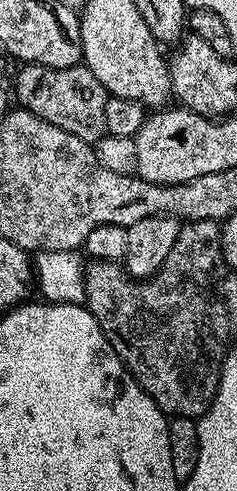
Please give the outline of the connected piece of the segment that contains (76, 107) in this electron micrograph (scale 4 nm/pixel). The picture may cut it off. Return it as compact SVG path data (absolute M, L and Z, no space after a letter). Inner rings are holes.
M49 66L23 67L24 71L16 78L16 98L23 109L28 110L34 116L78 136L78 140L89 144L95 144L106 134L106 100L110 97L102 84L98 84L98 76L90 72L87 66L71 66L70 68L50 68Z

